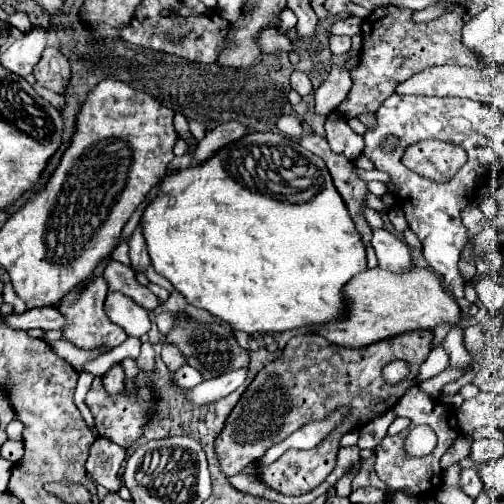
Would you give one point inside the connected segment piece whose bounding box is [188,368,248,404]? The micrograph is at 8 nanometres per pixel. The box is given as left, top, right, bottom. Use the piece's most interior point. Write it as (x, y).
(210, 390)

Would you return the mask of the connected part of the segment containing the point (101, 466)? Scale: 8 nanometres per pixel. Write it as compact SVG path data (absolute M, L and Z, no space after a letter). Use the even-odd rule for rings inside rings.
M98 436L90 446L86 470L94 482L102 484L110 492L118 492L120 490L118 470L124 462L124 456L126 456L124 448L120 448L114 442L108 442L106 438Z

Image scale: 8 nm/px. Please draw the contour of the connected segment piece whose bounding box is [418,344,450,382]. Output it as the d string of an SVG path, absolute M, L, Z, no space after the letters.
M438 344L432 348L430 356L426 358L426 362L420 366L420 376L418 376L418 382L430 378L430 376L436 376L438 372L442 372L446 366L448 366L450 358L448 358L448 352L444 350L444 344Z

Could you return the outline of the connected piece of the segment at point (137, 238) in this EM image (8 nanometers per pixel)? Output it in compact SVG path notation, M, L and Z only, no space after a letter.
M136 228L136 232L132 234L128 246L130 246L130 266L132 266L132 270L136 274L144 274L144 270L150 266L150 256L148 256L148 250L146 250L140 228Z

